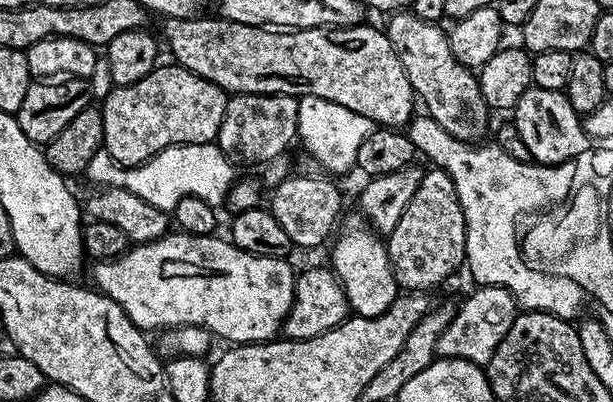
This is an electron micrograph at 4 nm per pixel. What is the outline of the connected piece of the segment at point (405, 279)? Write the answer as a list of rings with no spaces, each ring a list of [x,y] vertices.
[[[435,166],[429,167],[422,178],[422,186],[410,198],[410,206],[402,213],[398,226],[386,237],[388,257],[397,285],[409,293],[427,293],[436,288],[456,267],[465,263],[464,247],[468,227],[464,224],[464,211],[460,195],[450,178]]]

